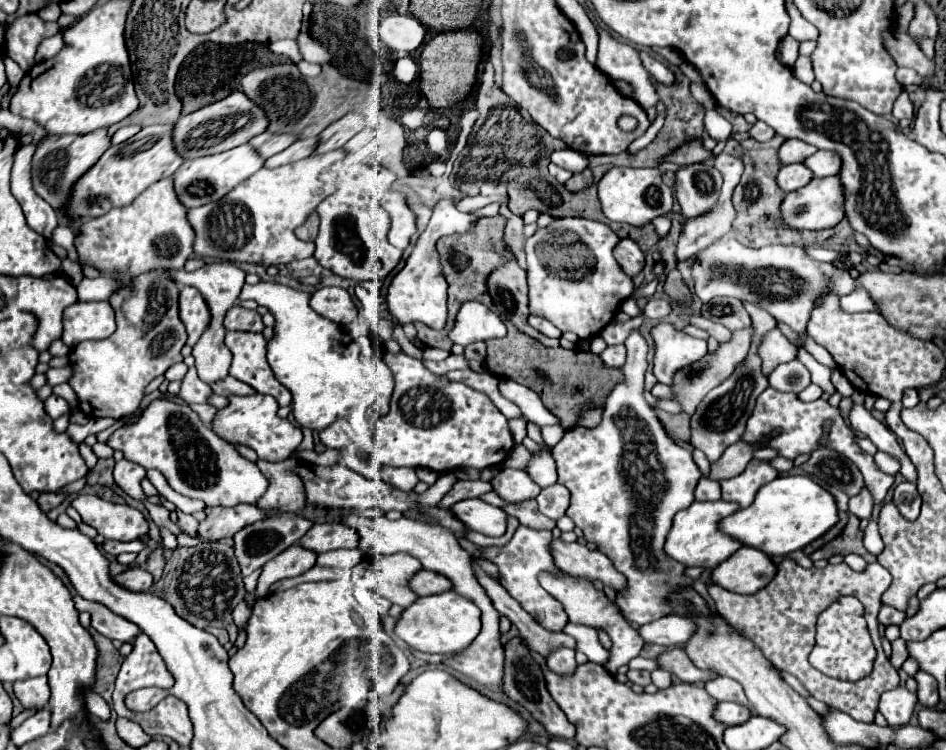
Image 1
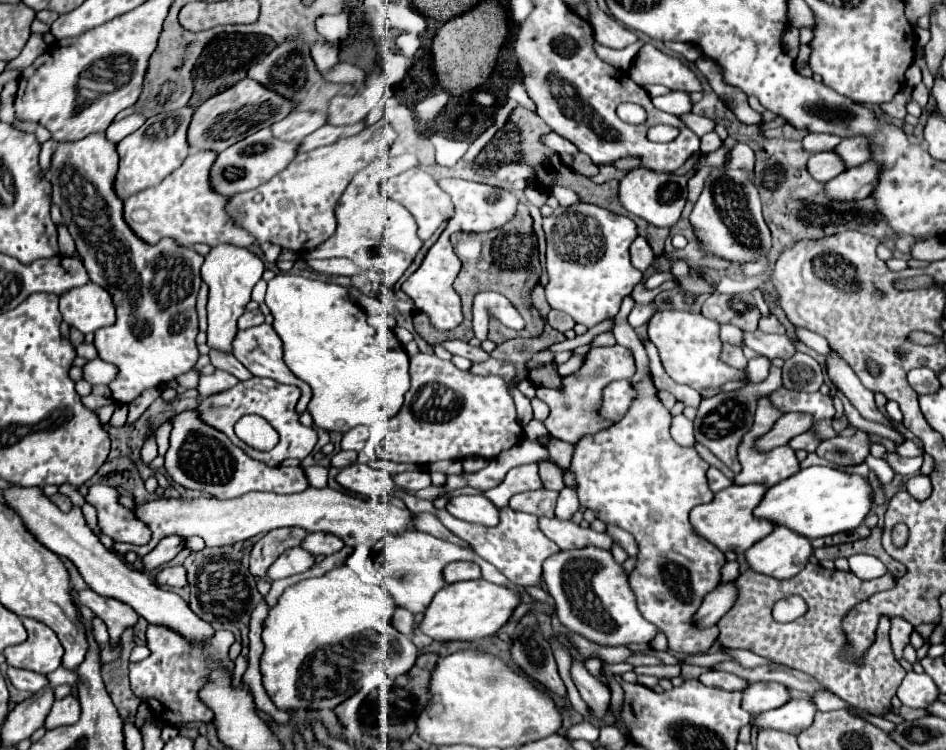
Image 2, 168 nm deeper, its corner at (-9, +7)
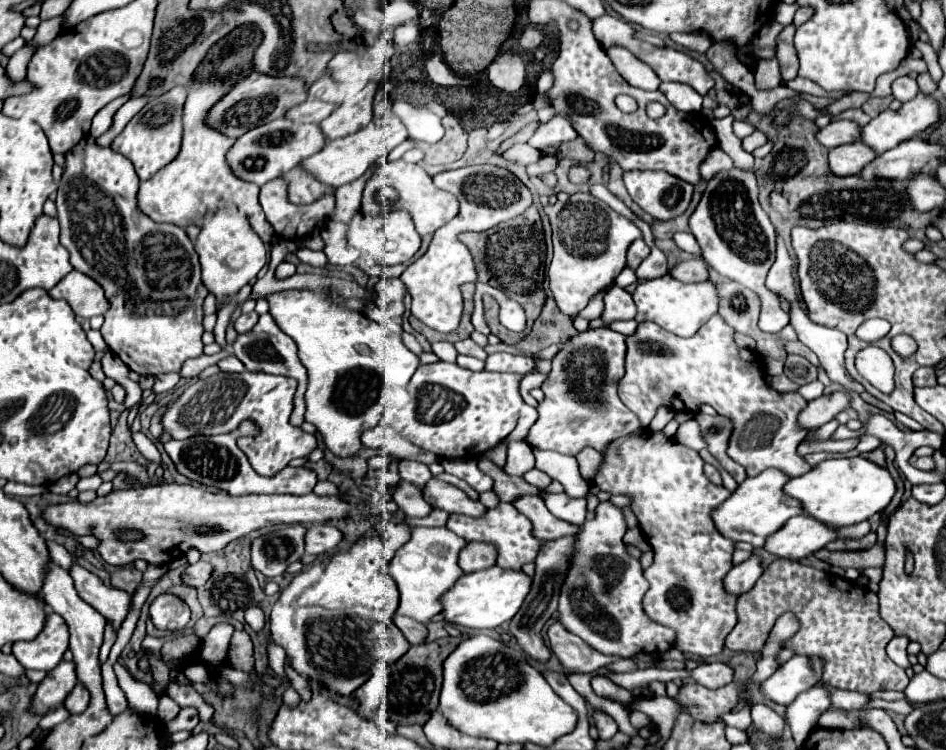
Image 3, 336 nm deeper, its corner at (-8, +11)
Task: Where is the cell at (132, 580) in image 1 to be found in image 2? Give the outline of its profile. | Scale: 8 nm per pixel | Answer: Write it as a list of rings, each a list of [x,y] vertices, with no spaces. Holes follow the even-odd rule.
[[[182,565],[160,569],[160,571],[156,571],[154,577],[156,577],[156,583],[160,587],[164,587],[164,585],[168,585],[168,587],[184,587],[186,585],[186,569]]]

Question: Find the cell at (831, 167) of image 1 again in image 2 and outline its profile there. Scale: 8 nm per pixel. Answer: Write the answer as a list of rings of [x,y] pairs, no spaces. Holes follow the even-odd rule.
[[[850,137],[850,139],[842,139],[840,145],[834,149],[834,153],[842,159],[842,163],[846,167],[858,167],[862,163],[868,161],[870,151],[868,151],[868,143],[862,137]]]

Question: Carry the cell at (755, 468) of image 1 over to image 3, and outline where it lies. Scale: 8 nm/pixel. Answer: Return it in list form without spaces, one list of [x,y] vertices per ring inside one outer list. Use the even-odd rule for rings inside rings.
[[[713,315],[693,337],[677,337],[655,323],[639,323],[633,335],[627,335],[627,357],[625,357],[625,377],[619,385],[621,401],[639,417],[641,427],[645,429],[649,421],[655,417],[659,407],[667,407],[673,411],[689,411],[697,413],[701,405],[711,405],[719,415],[725,415],[733,423],[733,433],[729,437],[727,455],[745,467],[749,477],[759,475],[769,467],[777,467],[791,477],[805,475],[811,465],[797,455],[797,445],[807,435],[807,431],[797,423],[799,413],[805,409],[807,399],[799,393],[779,393],[767,383],[765,361],[759,353],[751,349],[743,349],[733,341],[733,327],[729,327],[721,315]]]

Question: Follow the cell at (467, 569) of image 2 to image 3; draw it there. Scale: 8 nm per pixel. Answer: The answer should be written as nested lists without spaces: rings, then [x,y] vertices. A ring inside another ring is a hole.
[[[469,541],[465,549],[459,553],[459,565],[465,573],[493,567],[495,561],[497,561],[497,547],[493,547],[493,543]]]

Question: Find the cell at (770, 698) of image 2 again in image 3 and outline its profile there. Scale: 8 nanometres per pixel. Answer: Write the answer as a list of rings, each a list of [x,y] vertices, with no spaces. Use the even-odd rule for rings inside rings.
[[[793,655],[767,681],[763,681],[763,695],[775,703],[789,705],[799,693],[821,681],[823,665],[825,661],[819,657]]]

